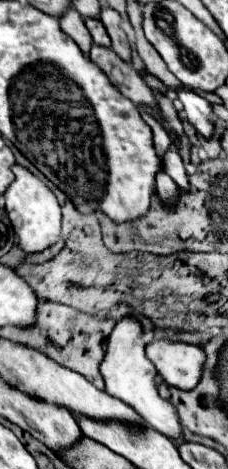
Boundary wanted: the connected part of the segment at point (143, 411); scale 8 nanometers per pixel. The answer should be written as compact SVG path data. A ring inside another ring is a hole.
M123 318L115 324L115 330L109 336L109 348L105 354L105 360L101 364L101 374L105 378L105 390L129 404L145 424L149 424L153 430L165 434L167 438L177 438L181 434L181 422L171 402L163 400L155 388L155 374L157 368L147 360L145 356L145 342L143 342L143 330L141 324L133 318Z

